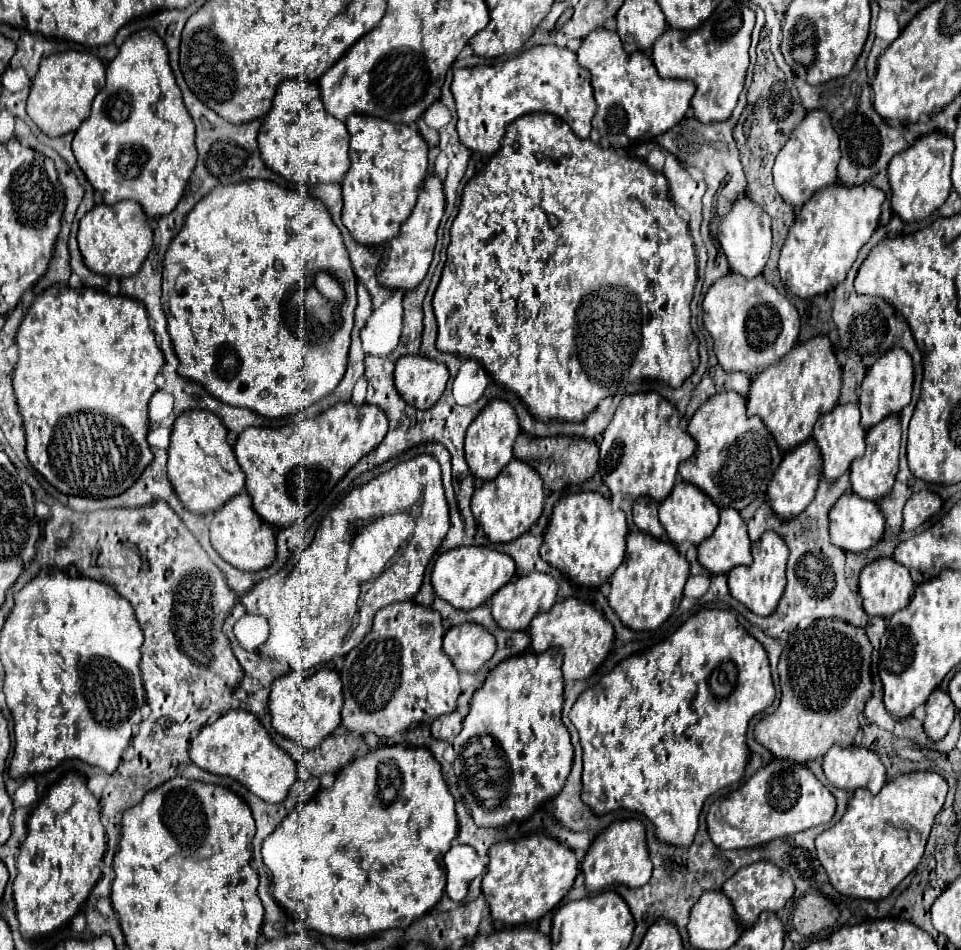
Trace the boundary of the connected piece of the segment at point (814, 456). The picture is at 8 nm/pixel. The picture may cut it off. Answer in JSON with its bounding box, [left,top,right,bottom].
[768,438,822,518]

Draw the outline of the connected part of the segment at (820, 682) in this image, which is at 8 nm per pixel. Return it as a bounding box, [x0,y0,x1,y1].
[756,620,872,764]

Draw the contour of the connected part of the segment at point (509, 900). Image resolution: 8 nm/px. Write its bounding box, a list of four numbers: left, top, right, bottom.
[482,828,578,926]

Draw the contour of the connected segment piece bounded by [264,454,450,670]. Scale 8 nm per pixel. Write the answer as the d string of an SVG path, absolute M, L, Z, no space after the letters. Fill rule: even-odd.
M422 454L410 462L398 464L390 472L384 472L372 478L368 484L354 488L324 518L312 542L304 550L300 564L288 574L278 596L274 596L274 602L266 614L270 636L268 646L264 644L264 650L268 656L292 666L290 670L308 670L336 656L346 656L362 642L362 634L366 634L366 630L372 626L372 618L380 608L394 602L412 600L412 596L420 590L426 564L442 544L448 528L450 516L442 490L440 464L430 454ZM420 490L420 514L394 514L398 504L390 500L416 502L420 498ZM366 514L384 516L364 524L352 542L352 530L364 520L362 516ZM362 586L368 586L368 590L362 598L362 604L356 606Z

